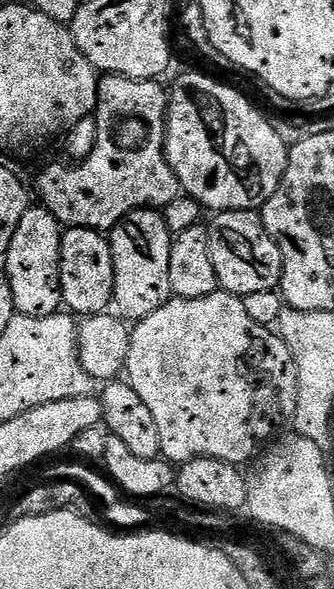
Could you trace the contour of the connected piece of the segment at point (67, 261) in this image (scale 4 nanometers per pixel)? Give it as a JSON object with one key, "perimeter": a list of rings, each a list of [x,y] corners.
{"perimeter":[[[95,229],[63,230],[60,239],[60,290],[64,296],[63,308],[80,319],[103,313],[113,304],[114,259],[108,237],[103,232]]]}

